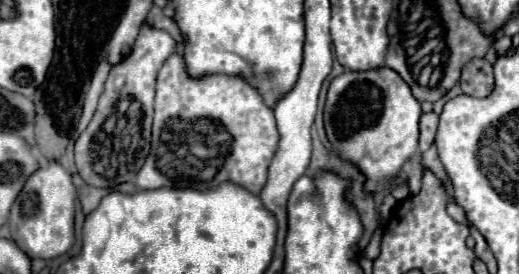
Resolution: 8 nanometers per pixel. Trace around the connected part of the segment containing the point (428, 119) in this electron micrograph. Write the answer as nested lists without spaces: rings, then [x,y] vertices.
[[[433,112],[421,116],[421,122],[419,122],[419,132],[421,132],[421,136],[419,136],[419,148],[421,150],[427,150],[433,144],[435,132],[437,132],[437,122],[439,122],[439,118]]]

